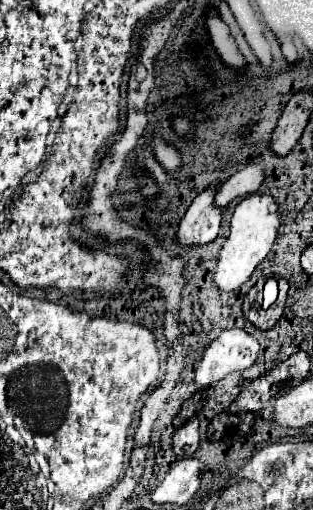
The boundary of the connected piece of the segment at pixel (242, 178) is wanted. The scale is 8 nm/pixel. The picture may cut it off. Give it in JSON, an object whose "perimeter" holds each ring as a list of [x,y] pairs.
{"perimeter":[[[249,163],[235,175],[231,175],[215,195],[215,205],[227,207],[233,199],[239,195],[249,195],[255,193],[265,181],[265,169],[261,163]]]}

